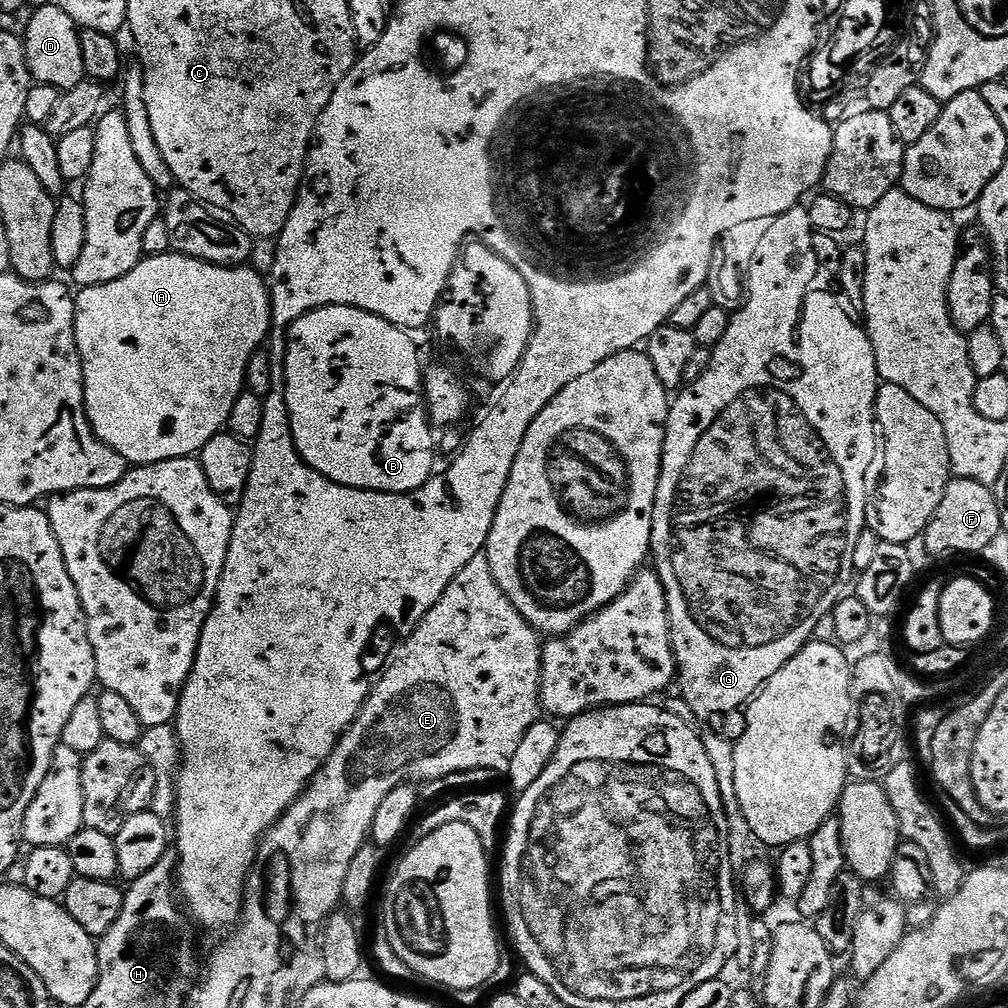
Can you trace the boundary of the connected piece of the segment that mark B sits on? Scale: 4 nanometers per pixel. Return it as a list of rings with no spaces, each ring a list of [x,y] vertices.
[[[334,306],[315,308],[298,318],[288,329],[288,349],[284,351],[284,393],[286,406],[290,414],[292,437],[296,443],[298,454],[318,474],[338,482],[342,486],[361,488],[371,492],[413,492],[424,487],[427,480],[434,475],[432,467],[436,464],[436,444],[432,441],[433,425],[429,421],[425,407],[424,376],[425,369],[420,366],[420,352],[411,340],[409,333],[396,324],[386,322],[386,318],[370,314],[366,310],[358,310],[350,306]]]

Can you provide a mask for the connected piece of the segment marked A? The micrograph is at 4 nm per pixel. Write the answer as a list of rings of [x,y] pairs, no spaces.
[[[165,254],[162,256],[149,256],[141,259],[140,263],[134,266],[134,270],[130,270],[130,274],[126,274],[122,278],[118,278],[114,282],[106,282],[98,286],[90,286],[89,288],[80,288],[75,293],[76,297],[76,345],[78,346],[78,354],[80,355],[80,365],[82,366],[82,374],[84,375],[84,409],[88,415],[90,426],[94,430],[94,434],[106,446],[110,446],[118,454],[122,454],[122,458],[128,460],[129,465],[139,466],[141,464],[157,464],[158,462],[166,462],[167,460],[177,460],[183,456],[189,458],[195,457],[206,446],[206,442],[210,442],[210,438],[221,435],[225,431],[228,419],[230,418],[230,409],[234,407],[234,402],[240,397],[240,393],[245,391],[246,370],[250,358],[256,352],[261,351],[265,347],[268,333],[272,330],[272,297],[270,295],[269,285],[266,283],[265,277],[256,272],[251,266],[241,266],[238,268],[223,268],[217,264],[208,264],[204,260],[195,260],[189,256],[181,256],[179,254]]]

